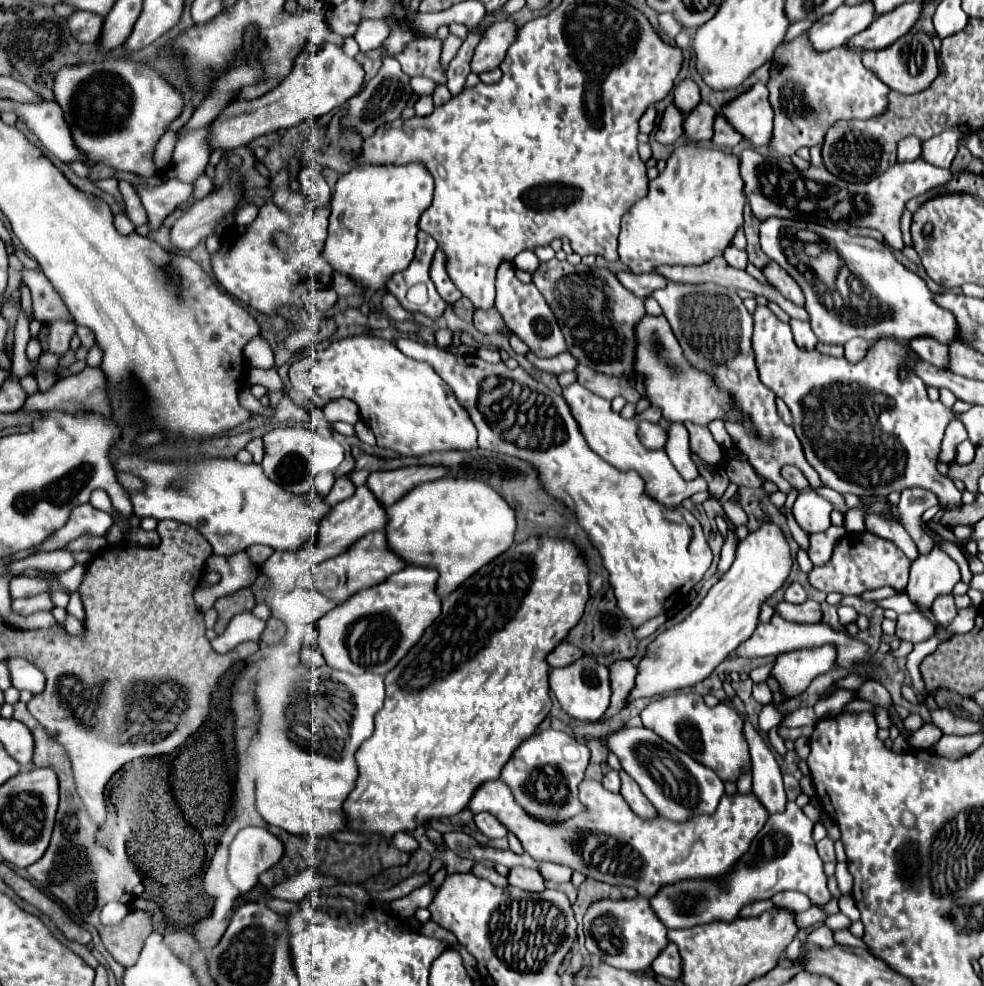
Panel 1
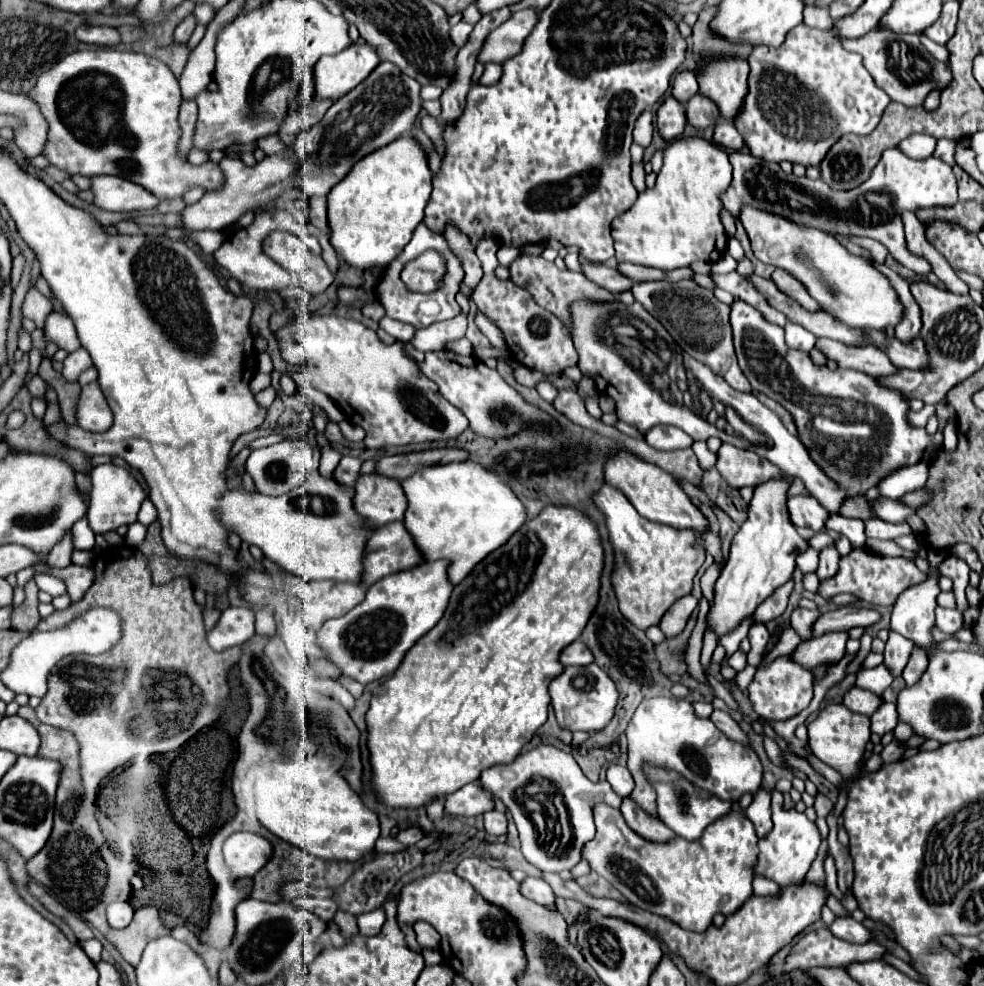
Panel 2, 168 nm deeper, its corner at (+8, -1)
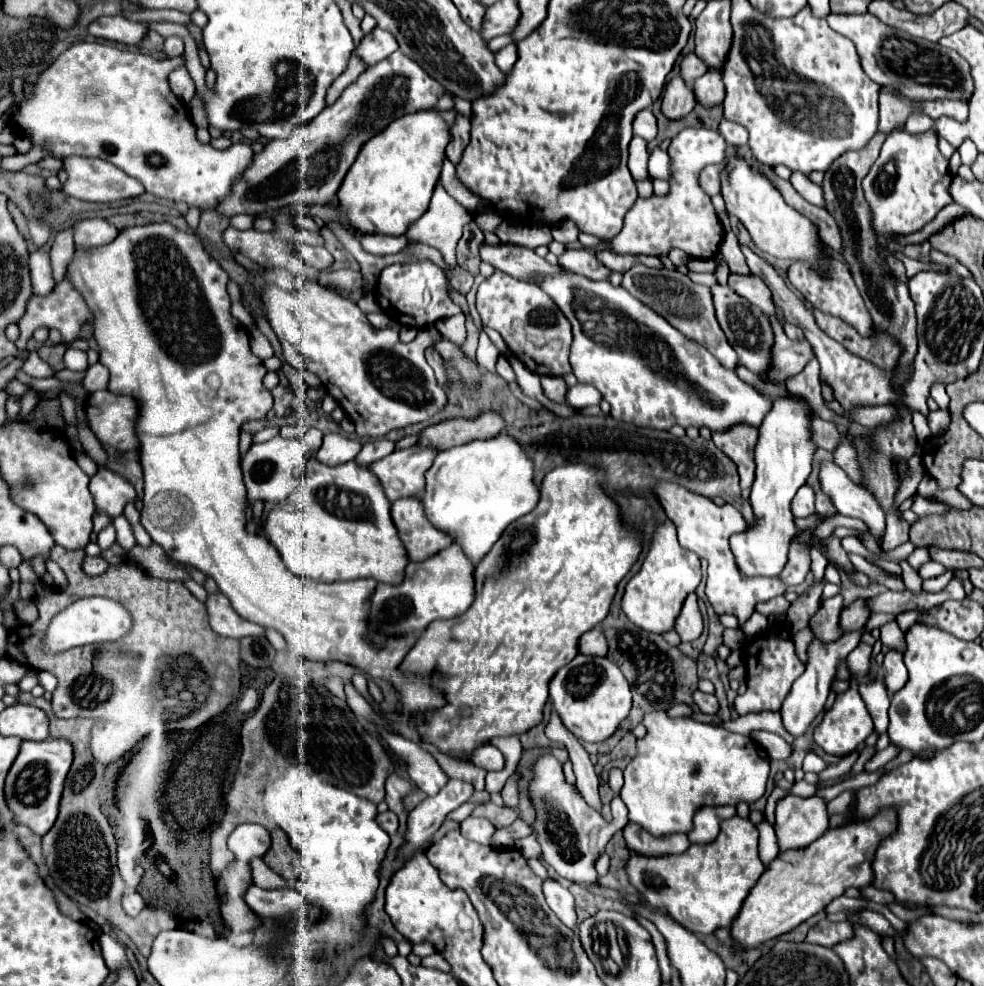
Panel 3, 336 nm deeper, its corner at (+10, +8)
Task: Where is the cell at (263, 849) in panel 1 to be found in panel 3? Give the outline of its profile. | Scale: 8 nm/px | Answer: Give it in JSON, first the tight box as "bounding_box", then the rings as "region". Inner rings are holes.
{"bounding_box":[228,824,270,860],"region":[[[240,824],[228,838],[228,848],[238,860],[264,856],[270,848],[270,834],[260,824]]]}

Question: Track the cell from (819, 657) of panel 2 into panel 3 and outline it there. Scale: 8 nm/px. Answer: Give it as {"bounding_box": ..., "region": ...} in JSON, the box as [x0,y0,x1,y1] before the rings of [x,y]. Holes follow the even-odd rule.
{"bounding_box":[840,600,872,632],"region":[[[856,600],[842,612],[840,624],[842,624],[844,632],[850,632],[850,630],[856,630],[856,628],[862,628],[868,622],[870,616],[872,616],[872,610],[870,610],[868,602],[866,600]]]}

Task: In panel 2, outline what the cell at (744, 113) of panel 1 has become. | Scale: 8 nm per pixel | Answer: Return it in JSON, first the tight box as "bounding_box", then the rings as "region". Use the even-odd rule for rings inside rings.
{"bounding_box":[700,59,750,123],"region":[[[714,59],[702,67],[700,95],[714,101],[720,115],[730,123],[742,113],[748,95],[750,67],[744,59]]]}

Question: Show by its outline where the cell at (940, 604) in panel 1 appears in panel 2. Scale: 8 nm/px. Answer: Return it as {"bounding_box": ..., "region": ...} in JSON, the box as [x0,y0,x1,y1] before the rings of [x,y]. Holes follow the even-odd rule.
{"bounding_box":[936,607,962,635],"region":[[[936,607],[936,627],[948,635],[954,635],[962,627],[962,615],[956,609]]]}

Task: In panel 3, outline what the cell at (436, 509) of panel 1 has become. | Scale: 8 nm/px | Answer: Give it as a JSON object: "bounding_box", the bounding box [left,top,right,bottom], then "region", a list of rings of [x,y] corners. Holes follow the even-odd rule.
{"bounding_box":[422,434,540,562],"region":[[[498,434],[490,440],[472,440],[468,444],[440,452],[434,460],[434,466],[426,472],[426,490],[422,496],[426,516],[436,528],[450,532],[474,562],[480,562],[490,552],[500,534],[514,520],[532,512],[540,500],[538,486],[534,484],[534,462],[524,450],[526,448],[510,434]]]}

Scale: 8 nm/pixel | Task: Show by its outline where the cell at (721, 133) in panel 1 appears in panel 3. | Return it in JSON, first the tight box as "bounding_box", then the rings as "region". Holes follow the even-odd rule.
{"bounding_box":[720,120,748,148],"region":[[[722,120],[720,122],[720,134],[724,136],[724,140],[730,144],[730,146],[738,146],[738,148],[744,148],[748,144],[748,130],[736,122],[730,122],[730,120]]]}

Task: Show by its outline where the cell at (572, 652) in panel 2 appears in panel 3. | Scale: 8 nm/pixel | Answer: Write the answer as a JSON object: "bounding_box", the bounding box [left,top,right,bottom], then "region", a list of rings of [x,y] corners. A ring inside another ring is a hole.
{"bounding_box":[580,626,608,656],"region":[[[596,626],[596,628],[588,630],[586,634],[582,634],[580,652],[582,654],[590,654],[590,656],[606,656],[608,642],[606,642],[606,636],[602,634],[600,626]]]}

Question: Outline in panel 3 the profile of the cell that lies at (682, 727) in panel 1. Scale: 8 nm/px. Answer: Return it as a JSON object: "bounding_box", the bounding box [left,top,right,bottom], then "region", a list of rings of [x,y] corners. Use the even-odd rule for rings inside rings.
{"bounding_box":[620,712,770,836],"region":[[[650,712],[644,718],[644,726],[648,728],[648,734],[638,740],[638,754],[636,754],[636,758],[632,758],[632,762],[624,770],[624,786],[620,790],[620,798],[624,800],[624,804],[628,808],[628,822],[638,824],[648,834],[652,834],[652,836],[670,836],[670,834],[676,834],[676,832],[688,834],[692,830],[692,818],[694,818],[696,810],[700,810],[704,806],[726,806],[726,804],[736,806],[738,802],[752,804],[752,802],[756,802],[758,798],[764,796],[766,780],[768,780],[768,774],[770,774],[770,760],[768,760],[768,754],[764,752],[764,748],[758,742],[752,742],[748,736],[732,734],[732,732],[726,732],[724,728],[716,728],[716,726],[710,726],[710,724],[698,724],[690,718],[668,718],[666,712]]]}

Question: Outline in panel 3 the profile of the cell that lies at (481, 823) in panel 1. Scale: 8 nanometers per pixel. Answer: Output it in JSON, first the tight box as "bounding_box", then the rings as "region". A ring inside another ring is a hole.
{"bounding_box":[502,772,520,808],"region":[[[514,772],[510,776],[510,786],[502,788],[502,798],[504,798],[504,804],[508,808],[516,808],[518,806],[518,780],[520,780],[520,774]]]}

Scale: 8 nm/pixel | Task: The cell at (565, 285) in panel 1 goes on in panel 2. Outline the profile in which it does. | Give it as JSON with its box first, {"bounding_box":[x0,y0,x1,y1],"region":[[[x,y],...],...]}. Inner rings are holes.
{"bounding_box":[510,255,618,333],"region":[[[520,255],[510,265],[510,281],[520,285],[522,289],[526,289],[538,305],[542,305],[544,309],[554,313],[570,333],[572,333],[570,305],[574,301],[580,301],[580,299],[590,299],[590,301],[596,301],[596,303],[614,303],[614,301],[618,301],[616,295],[602,289],[600,285],[594,285],[584,273],[574,273],[574,271],[568,271],[568,269],[560,271],[554,263],[546,261],[544,257],[536,257],[536,255]]]}

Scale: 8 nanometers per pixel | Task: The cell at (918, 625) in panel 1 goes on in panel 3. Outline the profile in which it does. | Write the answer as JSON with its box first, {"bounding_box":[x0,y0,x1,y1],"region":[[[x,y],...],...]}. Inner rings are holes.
{"bounding_box":[882,652,908,696],"region":[[[888,652],[886,654],[884,664],[882,664],[882,676],[884,676],[884,684],[886,684],[886,690],[890,696],[906,684],[908,670],[904,666],[900,652]]]}

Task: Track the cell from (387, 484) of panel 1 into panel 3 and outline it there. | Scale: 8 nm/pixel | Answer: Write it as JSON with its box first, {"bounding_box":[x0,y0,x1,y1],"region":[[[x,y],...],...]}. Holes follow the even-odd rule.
{"bounding_box":[418,412,504,450],"region":[[[484,412],[476,418],[454,418],[428,426],[420,432],[418,444],[430,444],[438,450],[448,450],[478,438],[492,438],[504,430],[504,418],[496,412]]]}

